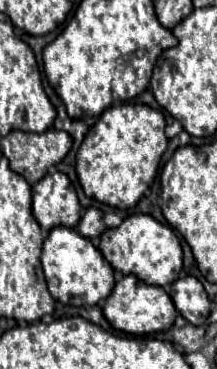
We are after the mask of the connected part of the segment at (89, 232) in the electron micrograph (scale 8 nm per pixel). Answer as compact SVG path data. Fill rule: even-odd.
M89 208L89 210L85 212L85 216L79 220L77 230L79 230L79 234L85 234L85 238L93 238L93 240L97 240L97 238L103 234L103 230L105 230L101 210L97 210L97 208Z

